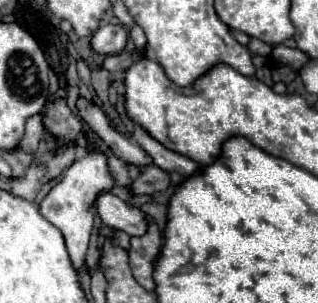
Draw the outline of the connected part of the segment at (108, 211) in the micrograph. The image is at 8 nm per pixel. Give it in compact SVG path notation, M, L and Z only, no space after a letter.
M102 193L96 199L98 215L102 217L104 225L110 229L120 229L128 235L144 235L146 233L146 219L144 213L136 207L130 207L122 199L112 193Z

